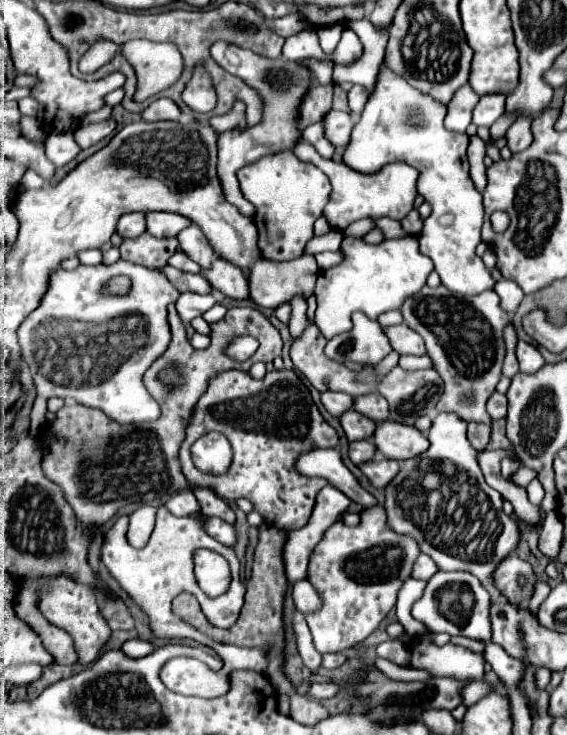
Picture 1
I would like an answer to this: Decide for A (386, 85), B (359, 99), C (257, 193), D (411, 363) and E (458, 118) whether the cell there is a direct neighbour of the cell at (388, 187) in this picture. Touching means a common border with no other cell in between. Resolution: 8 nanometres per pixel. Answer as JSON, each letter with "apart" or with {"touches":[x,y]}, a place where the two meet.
{"A":{"touches":[384,166]},"B":"apart","C":{"touches":[322,171]},"D":"apart","E":"apart"}

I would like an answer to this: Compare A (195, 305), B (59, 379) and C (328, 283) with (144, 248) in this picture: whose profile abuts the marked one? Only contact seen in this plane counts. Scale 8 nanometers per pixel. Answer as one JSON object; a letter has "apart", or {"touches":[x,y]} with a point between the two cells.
{"A":"apart","B":{"touches":[138,264]},"C":"apart"}

